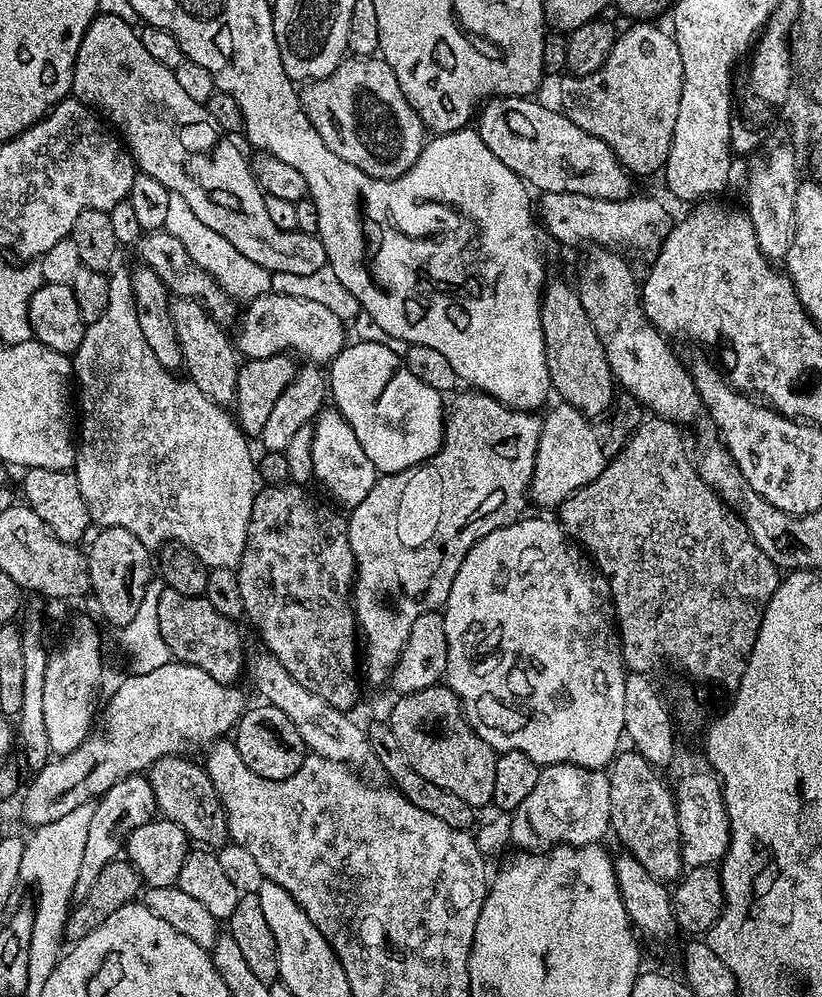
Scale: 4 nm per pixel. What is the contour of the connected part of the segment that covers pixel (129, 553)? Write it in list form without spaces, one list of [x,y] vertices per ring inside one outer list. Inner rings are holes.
[[[100,528],[97,533],[96,537],[94,537],[95,535],[91,537],[91,540],[93,539],[92,545],[86,548],[88,587],[91,595],[96,595],[96,604],[103,618],[110,625],[116,626],[116,629],[122,630],[130,624],[131,619],[138,612],[138,608],[142,606],[142,598],[154,576],[154,560],[150,555],[149,545],[142,543],[138,538],[134,538],[134,534],[130,534],[130,530],[125,528]]]

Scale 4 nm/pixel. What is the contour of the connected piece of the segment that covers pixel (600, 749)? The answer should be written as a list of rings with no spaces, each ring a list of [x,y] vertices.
[[[521,518],[515,524],[486,534],[462,558],[458,574],[450,586],[450,594],[442,609],[446,626],[446,673],[447,687],[460,699],[460,709],[475,730],[478,738],[486,742],[497,753],[518,750],[526,754],[535,764],[574,764],[579,768],[607,769],[621,747],[620,740],[625,735],[623,715],[625,713],[626,669],[620,654],[620,642],[614,627],[614,616],[610,611],[608,581],[586,559],[585,553],[570,539],[567,532],[555,519],[528,520]]]

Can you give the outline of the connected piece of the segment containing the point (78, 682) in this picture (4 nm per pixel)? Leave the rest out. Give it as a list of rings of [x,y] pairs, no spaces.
[[[80,616],[72,624],[60,652],[53,651],[46,666],[46,687],[42,690],[42,711],[46,713],[48,750],[59,758],[78,750],[93,731],[92,715],[96,712],[96,691],[100,688],[100,675],[104,660],[100,657],[100,632],[96,624]]]

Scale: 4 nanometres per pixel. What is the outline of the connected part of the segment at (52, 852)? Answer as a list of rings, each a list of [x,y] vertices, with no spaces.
[[[89,802],[70,810],[55,822],[46,822],[24,841],[20,879],[26,885],[36,887],[33,937],[30,938],[29,956],[52,956],[52,948],[62,948],[64,924],[74,904],[78,866],[82,866],[82,854],[86,847],[86,833],[90,830],[90,817],[94,814],[94,803]]]

